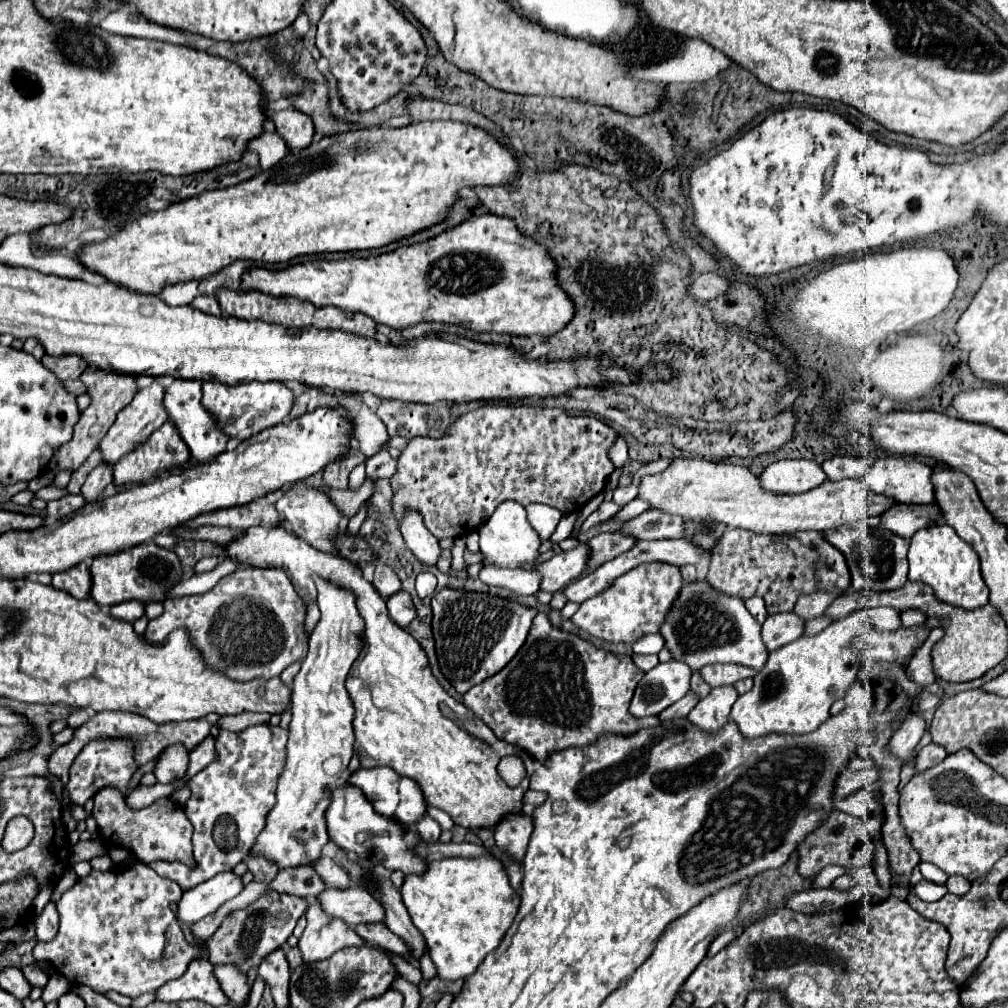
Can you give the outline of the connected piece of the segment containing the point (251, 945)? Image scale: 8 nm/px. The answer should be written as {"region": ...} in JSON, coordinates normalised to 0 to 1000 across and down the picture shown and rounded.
{"region":[[[272,882],[262,884],[254,892],[254,896],[250,894],[242,902],[224,908],[214,926],[204,934],[206,953],[210,957],[234,957],[240,965],[256,961],[266,945],[278,941],[284,936],[284,932],[290,928],[294,914],[302,908],[304,900],[304,892],[294,892],[292,888],[282,888]]]}

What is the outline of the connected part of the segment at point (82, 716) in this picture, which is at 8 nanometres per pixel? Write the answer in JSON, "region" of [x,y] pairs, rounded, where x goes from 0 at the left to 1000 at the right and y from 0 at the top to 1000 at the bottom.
{"region":[[[75,703],[75,705],[69,707],[69,711],[67,711],[65,715],[67,715],[67,721],[75,723],[75,721],[79,721],[81,717],[85,717],[87,713],[89,713],[89,711],[87,711],[87,707],[85,707],[83,703]]]}

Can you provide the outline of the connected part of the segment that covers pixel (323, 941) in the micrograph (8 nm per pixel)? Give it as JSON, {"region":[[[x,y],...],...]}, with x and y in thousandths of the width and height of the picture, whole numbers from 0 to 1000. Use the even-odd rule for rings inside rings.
{"region":[[[308,896],[304,904],[306,920],[296,934],[296,941],[300,945],[300,955],[313,955],[329,949],[339,939],[361,939],[361,932],[351,926],[349,920],[337,916],[337,912],[329,912],[321,908],[313,896]]]}

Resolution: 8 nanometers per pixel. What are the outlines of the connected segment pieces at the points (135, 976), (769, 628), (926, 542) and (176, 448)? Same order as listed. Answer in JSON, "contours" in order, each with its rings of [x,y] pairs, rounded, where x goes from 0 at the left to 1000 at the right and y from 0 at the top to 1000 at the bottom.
{"contours":[[[[143,856],[107,866],[91,864],[87,870],[77,872],[77,876],[60,890],[56,896],[60,906],[60,924],[52,934],[38,934],[32,947],[36,953],[52,955],[69,975],[87,977],[97,985],[115,983],[127,989],[137,989],[141,985],[155,983],[165,973],[179,969],[190,951],[200,949],[200,945],[185,934],[181,918],[175,916],[173,896],[177,896],[179,888],[181,882],[177,876],[155,868],[155,864]]],[[[772,608],[758,616],[756,620],[756,634],[762,646],[770,646],[778,642],[784,634],[794,632],[798,626],[798,616],[790,608]]],[[[942,521],[913,525],[905,531],[901,545],[903,576],[915,576],[927,584],[929,594],[954,604],[970,604],[980,600],[980,582],[972,568],[972,557],[966,545],[948,531]]],[[[165,418],[157,428],[153,428],[153,432],[143,439],[143,443],[139,443],[139,447],[133,447],[131,451],[125,451],[119,459],[115,459],[113,463],[113,481],[117,485],[129,483],[129,481],[141,481],[147,479],[155,473],[165,473],[173,467],[183,465],[183,461],[188,455],[188,447],[187,443],[183,443],[183,438],[179,436],[179,430],[175,428],[173,420]]]]}

